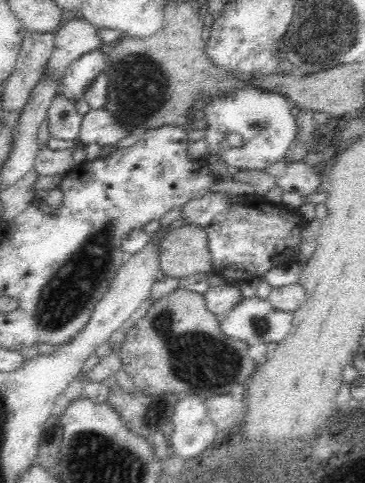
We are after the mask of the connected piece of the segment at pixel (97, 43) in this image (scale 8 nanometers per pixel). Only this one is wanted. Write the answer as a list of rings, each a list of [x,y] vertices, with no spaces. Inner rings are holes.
[[[83,18],[71,19],[59,30],[55,31],[53,51],[48,59],[43,74],[55,76],[58,81],[61,81],[62,78],[64,78],[68,66],[70,66],[74,60],[77,60],[80,56],[83,56],[90,51],[96,51],[98,49],[105,49],[102,45],[101,38],[99,37],[99,29]]]

